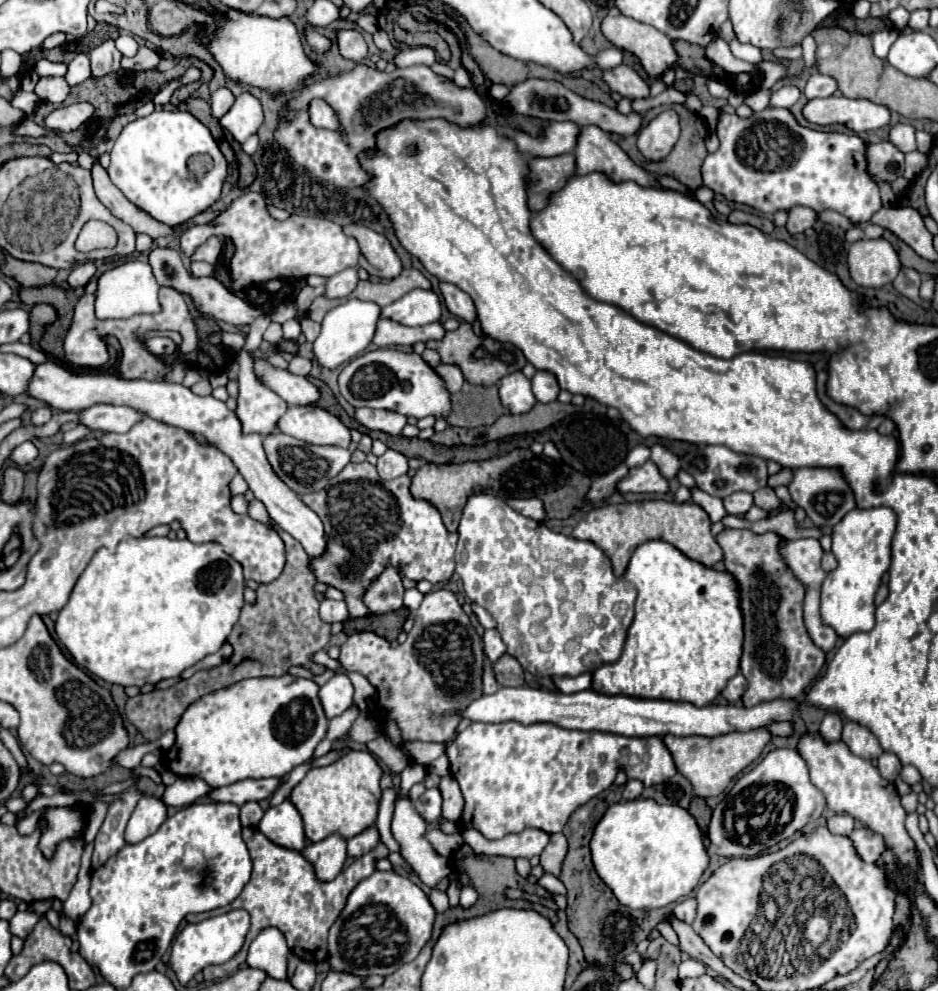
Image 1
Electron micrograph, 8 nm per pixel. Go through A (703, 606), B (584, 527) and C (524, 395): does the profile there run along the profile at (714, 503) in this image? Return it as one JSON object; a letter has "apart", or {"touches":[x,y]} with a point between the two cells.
{"A":"apart","B":{"touches":[703,510]},"C":"apart"}

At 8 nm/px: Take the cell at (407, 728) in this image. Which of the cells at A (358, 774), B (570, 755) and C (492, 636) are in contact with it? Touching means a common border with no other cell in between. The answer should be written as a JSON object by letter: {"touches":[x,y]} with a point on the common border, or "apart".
{"A":"apart","B":{"touches":[452,741]},"C":{"touches":[483,647]}}

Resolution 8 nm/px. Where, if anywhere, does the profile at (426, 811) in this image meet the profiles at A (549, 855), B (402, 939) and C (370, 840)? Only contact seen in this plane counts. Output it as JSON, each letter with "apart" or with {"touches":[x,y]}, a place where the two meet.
{"A":"apart","B":"apart","C":"apart"}

